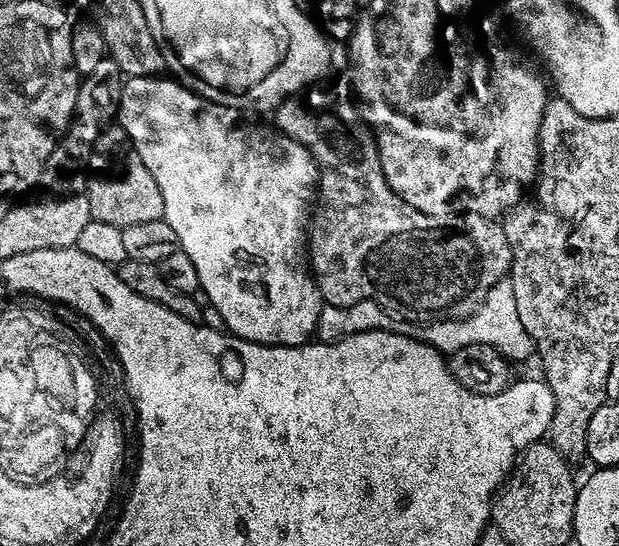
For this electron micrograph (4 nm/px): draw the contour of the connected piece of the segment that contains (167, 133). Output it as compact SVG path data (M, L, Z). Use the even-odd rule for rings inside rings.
M170 76L127 77L122 84L122 99L118 105L116 122L126 129L126 134L132 140L140 160L144 160L144 168L152 172L152 180L156 180L164 200L164 220L172 224L172 232L176 232L179 247L188 256L188 260L196 264L201 293L206 293L205 301L214 306L216 312L220 312L220 316L224 316L226 330L238 338L262 342L266 346L300 346L311 341L312 335L317 331L318 317L324 305L308 257L308 223L318 197L318 166L314 163L313 155L301 142L290 138L274 126L265 126L262 122L249 122L248 119L242 118L238 110L241 109L237 105L227 104L222 100L211 100L201 93L189 90L181 81Z

